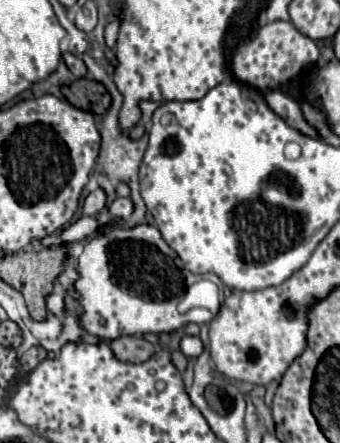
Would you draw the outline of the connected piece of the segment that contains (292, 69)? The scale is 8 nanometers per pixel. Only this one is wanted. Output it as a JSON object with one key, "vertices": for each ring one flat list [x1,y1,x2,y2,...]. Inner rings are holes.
{"vertices":[[272,22,260,28,250,42,236,48,232,56,232,72,240,82,268,92,278,88,282,82,294,78,304,66,314,64,318,56,318,46,308,36,298,32,292,22]]}

